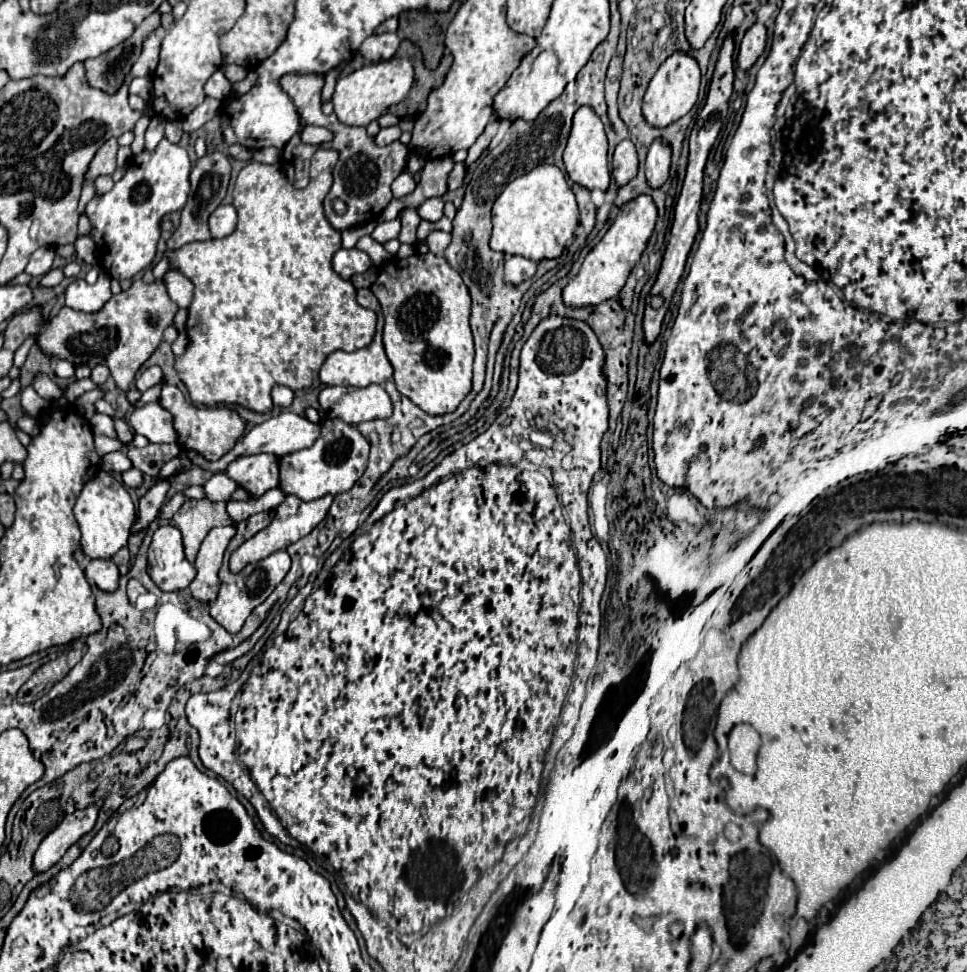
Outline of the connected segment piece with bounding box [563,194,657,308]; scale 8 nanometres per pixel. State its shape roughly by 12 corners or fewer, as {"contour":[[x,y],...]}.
{"contour":[[623,204],[563,290],[573,308],[617,296],[653,234],[657,206]]}

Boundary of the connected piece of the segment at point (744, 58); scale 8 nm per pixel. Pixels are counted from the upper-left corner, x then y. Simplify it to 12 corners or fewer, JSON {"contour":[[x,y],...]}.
{"contour":[[755,22],[739,46],[739,68],[749,70],[767,46],[765,24]]}

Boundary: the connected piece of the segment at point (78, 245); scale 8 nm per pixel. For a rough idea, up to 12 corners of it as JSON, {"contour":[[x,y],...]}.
{"contour":[[89,236],[77,238],[77,258],[95,264],[95,244]]}

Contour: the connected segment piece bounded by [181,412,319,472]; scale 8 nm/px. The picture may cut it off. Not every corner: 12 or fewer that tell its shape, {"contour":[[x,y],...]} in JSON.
{"contour":[[283,412],[253,426],[221,460],[201,460],[181,450],[209,472],[225,472],[239,456],[277,458],[309,448],[319,424]]}

